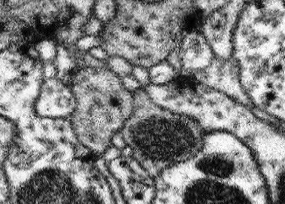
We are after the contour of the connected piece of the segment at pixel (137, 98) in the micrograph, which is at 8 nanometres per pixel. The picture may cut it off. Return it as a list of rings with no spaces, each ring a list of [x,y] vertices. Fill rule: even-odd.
[[[143,88],[136,89],[132,95],[134,111],[123,127],[126,134],[125,143],[133,149],[133,156],[153,178],[157,178],[168,166],[195,157],[200,152],[207,132],[201,129],[199,122],[190,116],[181,116],[160,107]]]

